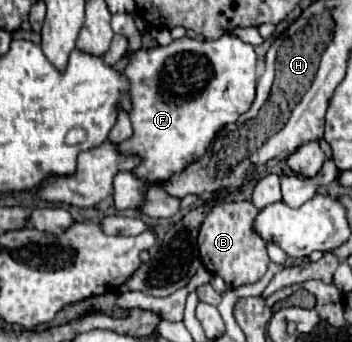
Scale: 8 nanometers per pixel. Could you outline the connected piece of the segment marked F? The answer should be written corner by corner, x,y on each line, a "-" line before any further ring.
225,34
217,40
193,40
183,36
173,40
169,46
139,48
131,54
123,74
131,84
129,118
133,124
133,136
117,144
117,150
121,150
121,154
137,154
137,158
141,158
141,166
131,170
133,176
145,178
145,182
167,182
173,174
185,170
193,158
201,158
223,126
237,122
237,118
249,110
255,98
257,56
253,46
245,44
237,36

